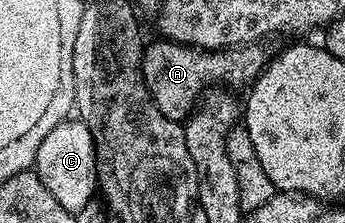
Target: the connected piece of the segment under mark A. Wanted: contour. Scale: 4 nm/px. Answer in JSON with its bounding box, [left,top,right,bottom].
[142,40,268,123]

